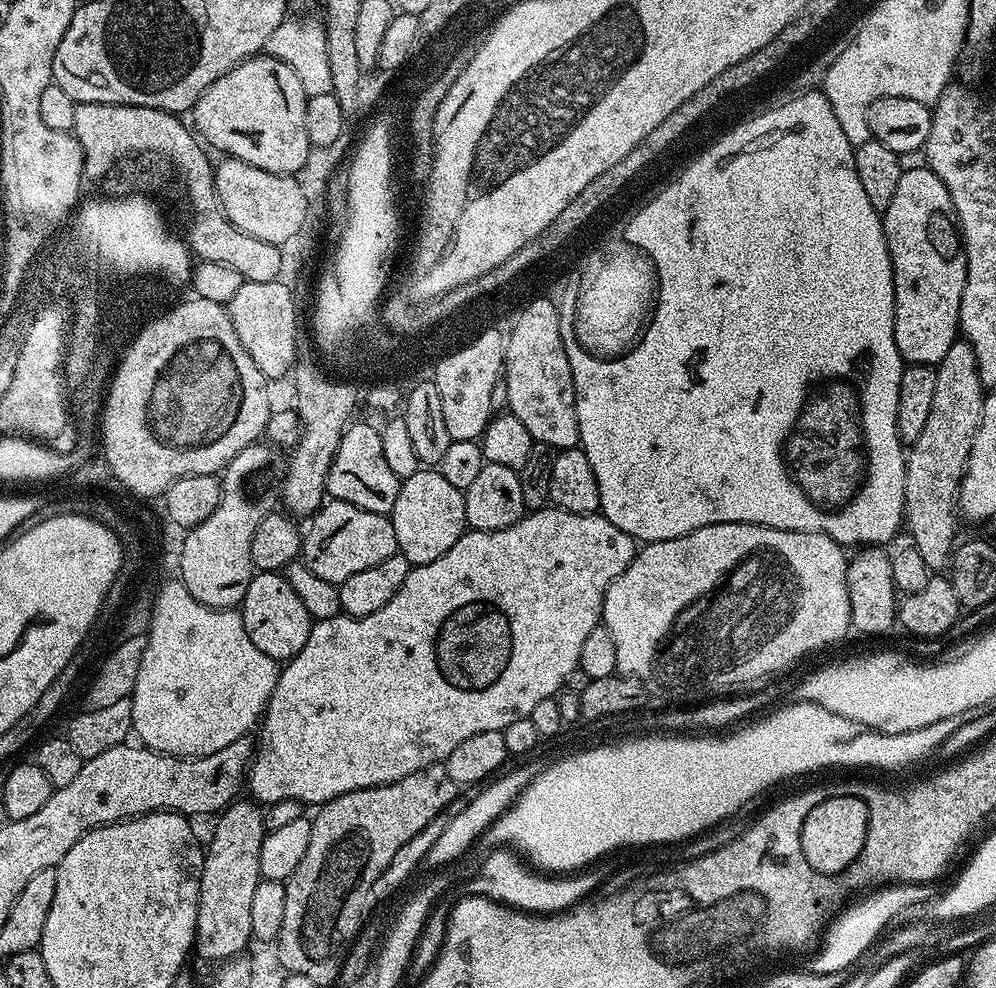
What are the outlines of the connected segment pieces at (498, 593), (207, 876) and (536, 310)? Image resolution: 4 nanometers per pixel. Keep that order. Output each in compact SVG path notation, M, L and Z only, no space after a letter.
M545 506L539 510L529 511L527 514L521 516L518 522L514 522L502 530L494 530L493 532L465 531L464 535L458 538L458 542L454 542L454 546L450 546L450 550L446 550L446 554L442 554L442 558L434 558L434 562L430 562L429 564L415 565L415 567L409 571L408 577L402 582L402 586L394 594L394 598L390 602L386 602L386 606L382 606L378 610L374 610L365 616L341 614L338 616L331 616L325 620L315 621L310 630L310 638L306 638L306 646L302 646L302 650L279 669L274 690L271 696L268 697L267 704L264 706L262 719L258 724L260 740L258 736L258 747L255 749L254 755L250 761L250 767L246 773L247 791L252 791L253 794L251 793L251 795L255 797L257 801L263 802L268 806L279 802L279 800L298 800L304 806L309 806L309 804L323 806L327 804L328 801L333 800L335 796L341 796L342 794L353 792L359 788L376 788L379 784L393 784L396 780L403 778L403 776L414 774L419 768L431 768L439 765L441 762L447 760L450 750L452 750L458 742L464 742L466 738L470 738L470 734L478 734L486 730L503 732L506 726L510 726L510 722L531 717L534 706L538 706L538 702L542 702L543 700L553 699L553 697L565 687L568 675L570 675L571 672L577 671L580 663L582 642L586 642L586 634L590 634L590 630L594 630L601 623L602 613L604 611L604 590L608 588L612 580L616 580L618 574L622 574L622 570L626 570L626 566L636 557L637 551L637 541L626 535L622 530L618 530L618 526L614 526L614 522L610 522L602 514L593 514L591 512L587 512L586 514L574 514L573 512L563 512L560 508L555 506Z
M237 799L215 817L216 829L212 832L212 841L206 844L194 941L195 955L204 960L227 962L239 957L248 940L253 939L250 905L254 903L254 890L262 879L260 855L266 829L261 805L248 800Z
M538 303L524 312L519 327L514 331L512 337L511 360L509 360L509 371L502 377L502 384L508 387L508 408L511 415L517 416L530 430L533 441L537 444L548 444L557 450L575 448L580 442L580 431L578 430L578 418L576 417L576 381L568 355L562 342L562 334L556 336L556 316L549 303Z

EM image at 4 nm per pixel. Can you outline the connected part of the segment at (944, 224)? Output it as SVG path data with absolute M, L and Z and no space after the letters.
M921 166L921 168L912 168L909 172L907 169L901 171L898 190L894 190L894 198L890 198L890 206L883 209L882 219L894 274L896 348L900 351L900 358L905 365L935 366L942 362L942 358L946 358L946 350L950 350L950 346L957 343L960 303L968 269L968 260L964 256L964 246L956 223L956 211L952 199L946 186L942 186L942 182L932 173L931 168Z

